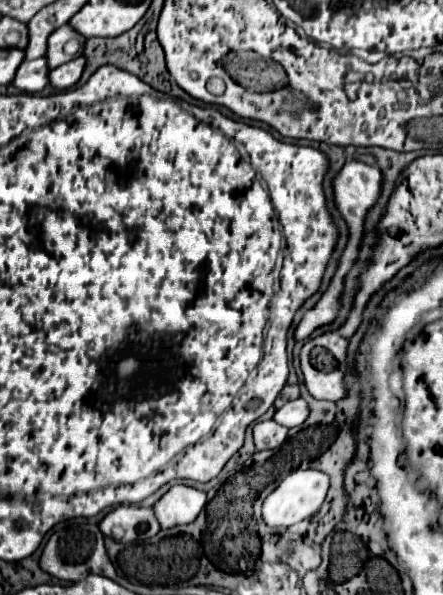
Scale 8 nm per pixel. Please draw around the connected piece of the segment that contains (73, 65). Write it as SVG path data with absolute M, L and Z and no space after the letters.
M78 56L74 60L70 60L68 64L62 64L62 66L54 68L54 70L50 70L50 74L48 74L50 86L56 88L56 90L66 90L66 88L74 86L82 76L84 64L86 64L86 58Z

